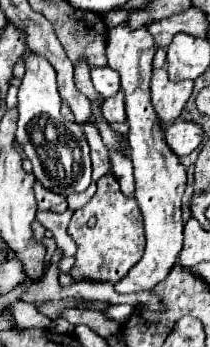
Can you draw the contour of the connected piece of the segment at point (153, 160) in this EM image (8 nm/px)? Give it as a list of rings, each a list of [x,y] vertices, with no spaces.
[[[119,24],[107,32],[107,66],[117,70],[121,78],[121,90],[125,94],[125,114],[129,122],[127,142],[131,148],[131,160],[135,168],[135,188],[137,188],[135,200],[143,212],[145,236],[147,236],[147,246],[141,262],[135,264],[133,270],[115,284],[115,290],[121,294],[155,288],[163,278],[167,278],[183,246],[181,198],[185,192],[187,174],[179,158],[163,142],[163,132],[151,106],[149,80],[153,72],[151,66],[153,56],[155,56],[155,42],[147,32],[147,28],[129,30],[127,26]]]

